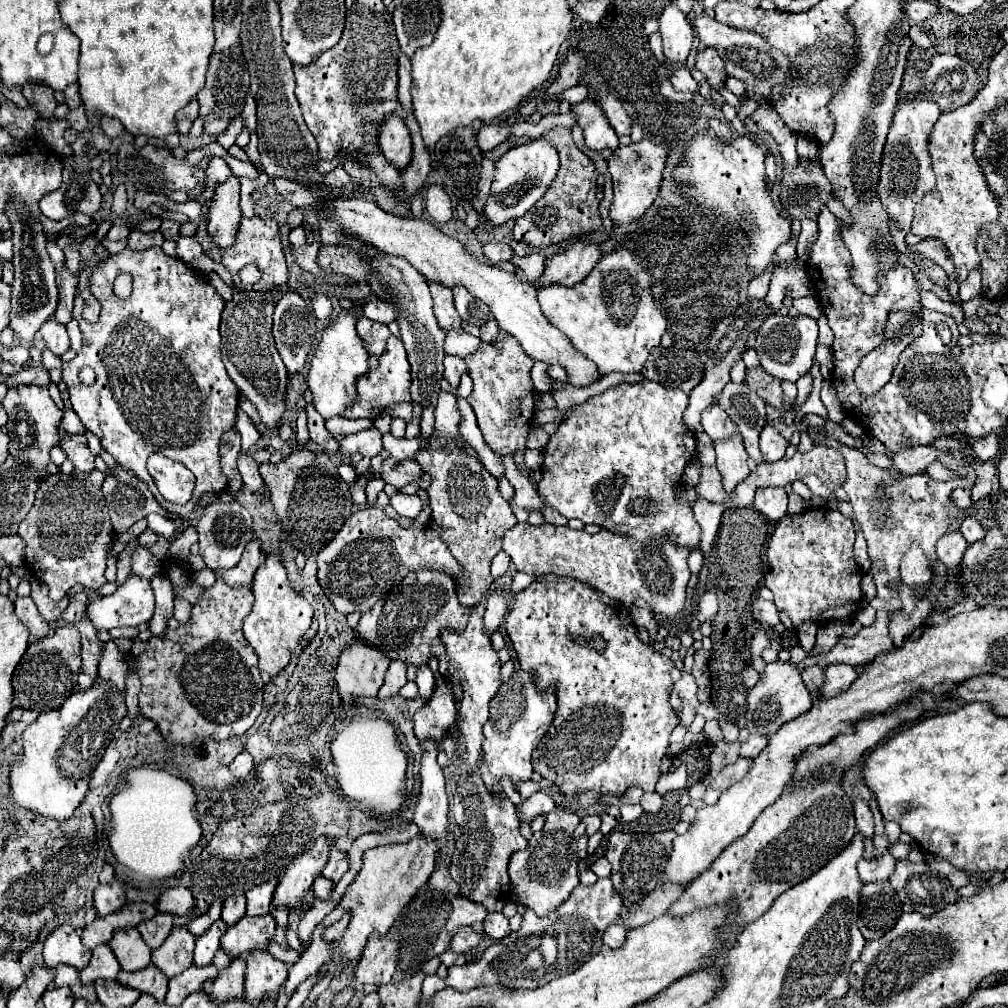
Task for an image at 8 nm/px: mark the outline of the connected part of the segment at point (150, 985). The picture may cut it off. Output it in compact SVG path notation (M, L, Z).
M150 964L148 968L140 970L140 972L120 972L118 974L118 982L122 986L128 986L128 988L134 988L142 994L150 994L154 996L158 1002L164 1002L166 998L166 986L168 986L168 978L154 966Z

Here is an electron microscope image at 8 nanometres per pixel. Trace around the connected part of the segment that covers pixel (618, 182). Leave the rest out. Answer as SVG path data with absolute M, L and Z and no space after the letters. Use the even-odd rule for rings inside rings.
M644 136L640 142L632 142L624 148L616 148L608 158L608 172L614 182L614 200L610 204L610 218L614 224L630 224L644 216L658 196L662 172L668 160L668 146L652 142Z

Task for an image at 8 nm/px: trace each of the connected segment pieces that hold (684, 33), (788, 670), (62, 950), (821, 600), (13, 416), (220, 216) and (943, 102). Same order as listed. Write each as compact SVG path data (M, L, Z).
M670 2L660 14L660 34L664 42L664 56L674 62L686 62L692 50L692 28L688 16L678 10L674 2Z
M772 662L766 666L766 670L760 674L758 684L748 692L748 710L746 710L746 728L750 732L760 734L774 734L782 724L798 718L800 714L808 712L812 708L810 692L800 676L800 670L792 662Z
M58 926L52 930L44 942L44 964L56 968L60 964L74 966L76 970L86 968L90 962L88 948L82 946L80 936L72 926Z
M814 508L800 514L786 514L778 524L768 544L768 570L764 574L766 588L774 594L778 612L784 612L792 620L792 630L798 630L804 622L838 622L844 624L862 604L862 572L854 560L854 528L852 520L838 510Z
M18 386L10 388L6 398L2 400L2 406L8 412L8 436L10 436L10 456L32 466L40 478L46 478L46 466L50 464L50 450L52 446L62 442L62 434L58 430L58 424L62 420L62 410L52 402L48 388L40 386Z
M236 176L218 184L216 196L210 204L208 218L208 234L216 244L236 244L238 234L236 228L242 220L238 200L240 200L240 182Z
M940 54L934 56L930 60L930 68L924 72L924 92L928 92L928 98L934 100L942 112L948 110L956 110L960 106L966 106L980 90L982 90L982 82L980 76L976 74L976 68L968 62L964 62L960 56L956 54Z

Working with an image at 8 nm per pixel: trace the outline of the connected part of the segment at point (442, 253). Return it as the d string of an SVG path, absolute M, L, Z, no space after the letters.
M334 198L330 206L318 208L318 230L322 242L326 245L340 244L344 240L358 240L362 244L378 248L380 252L408 260L430 282L438 282L440 286L446 288L462 284L474 298L490 306L492 316L496 318L500 330L512 334L532 360L564 366L568 372L568 382L572 386L588 386L598 380L596 364L584 360L584 356L580 356L572 348L572 344L568 344L568 338L556 326L548 324L548 320L540 312L534 284L524 282L516 274L480 262L458 240L438 232L430 222L392 216L372 200Z

